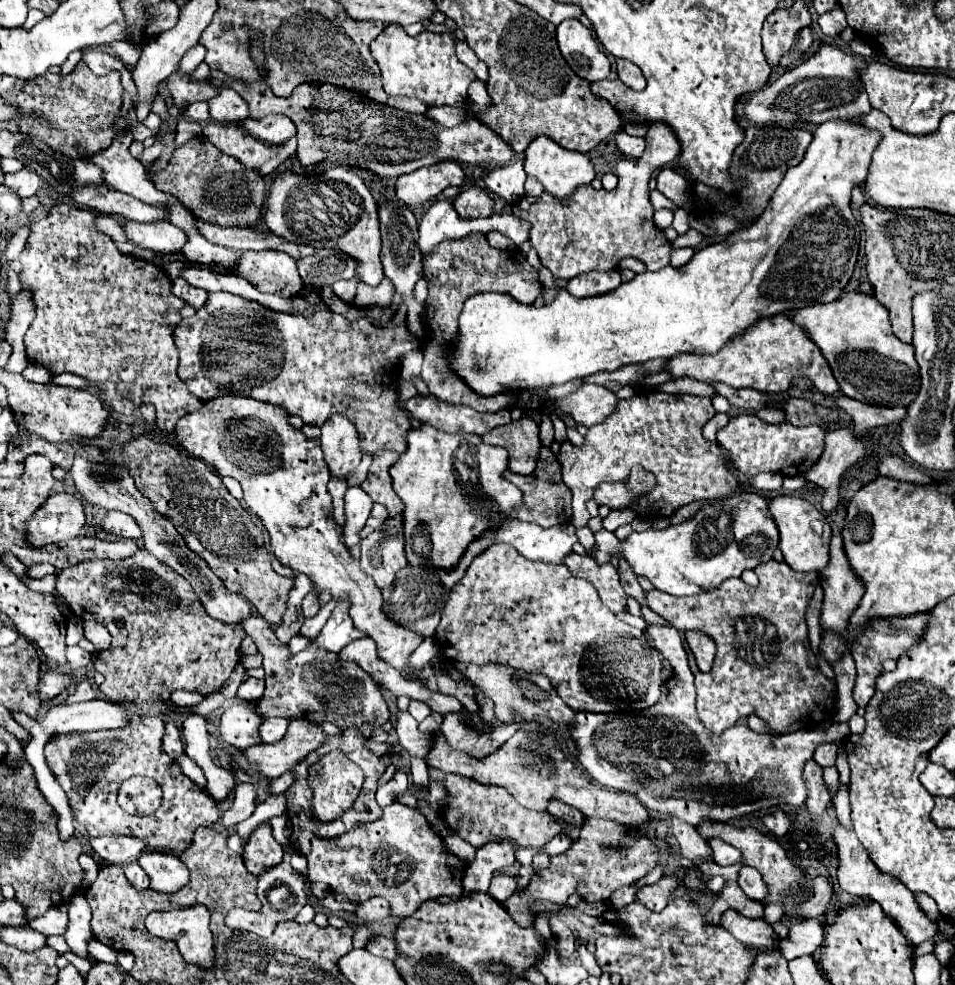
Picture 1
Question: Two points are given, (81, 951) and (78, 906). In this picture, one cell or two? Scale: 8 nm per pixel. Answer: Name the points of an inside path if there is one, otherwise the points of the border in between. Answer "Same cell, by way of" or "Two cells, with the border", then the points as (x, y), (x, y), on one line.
Same cell, by way of (75, 920)

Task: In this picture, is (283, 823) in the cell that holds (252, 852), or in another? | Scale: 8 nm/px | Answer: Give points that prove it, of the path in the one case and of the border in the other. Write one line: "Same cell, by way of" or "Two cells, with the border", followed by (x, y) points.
Two cells, with the border (269, 820), (275, 839), (277, 839), (277, 841), (284, 846)

